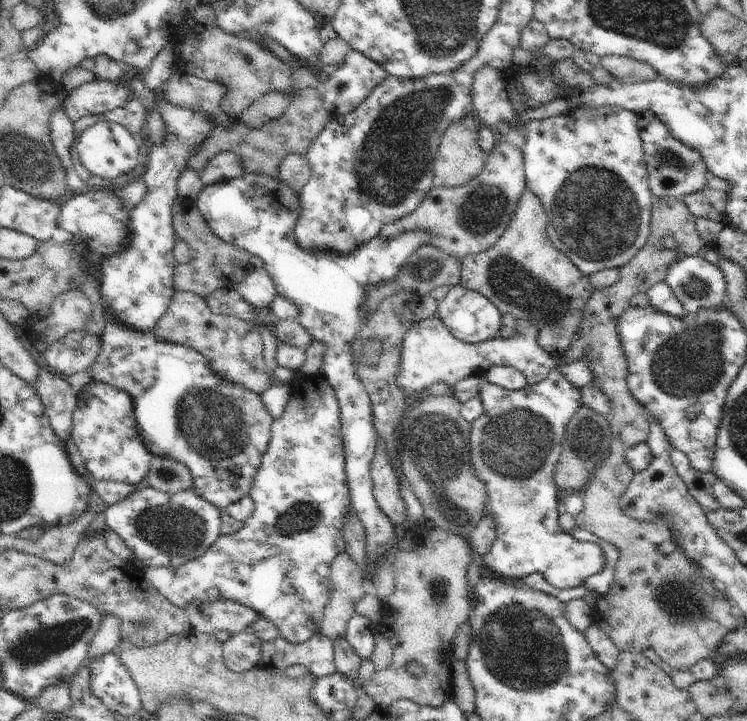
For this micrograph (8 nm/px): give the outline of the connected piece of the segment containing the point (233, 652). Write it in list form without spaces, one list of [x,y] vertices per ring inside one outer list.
[[[249,629],[232,635],[232,638],[223,643],[224,664],[236,673],[258,667],[263,644]]]

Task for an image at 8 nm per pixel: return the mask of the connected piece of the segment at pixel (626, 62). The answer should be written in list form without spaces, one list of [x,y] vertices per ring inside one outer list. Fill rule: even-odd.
[[[603,56],[599,63],[621,83],[644,84],[645,82],[654,82],[659,77],[654,66],[650,66],[648,62],[638,62],[627,56]]]

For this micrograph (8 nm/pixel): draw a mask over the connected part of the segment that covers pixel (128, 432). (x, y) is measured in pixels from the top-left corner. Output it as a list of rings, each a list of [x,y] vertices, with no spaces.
[[[91,382],[86,390],[77,393],[78,402],[73,414],[73,429],[71,438],[80,450],[82,460],[88,470],[88,477],[98,482],[102,480],[110,482],[124,482],[137,485],[147,477],[153,459],[140,438],[140,430],[134,416],[134,402],[126,390],[116,390],[104,382]]]

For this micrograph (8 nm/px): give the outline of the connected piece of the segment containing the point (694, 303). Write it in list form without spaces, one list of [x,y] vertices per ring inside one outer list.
[[[685,255],[684,258],[676,258],[665,278],[666,284],[672,288],[678,300],[682,303],[686,312],[690,314],[698,314],[704,308],[720,308],[720,306],[729,306],[728,291],[726,279],[722,269],[714,266],[711,262],[704,260],[701,256]]]

